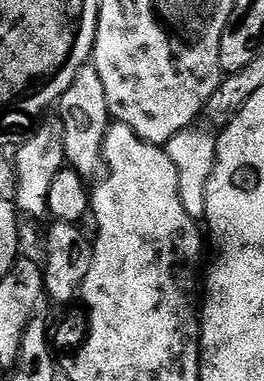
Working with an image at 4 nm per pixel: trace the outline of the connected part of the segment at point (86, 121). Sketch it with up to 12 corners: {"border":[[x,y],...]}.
{"border":[[91,62],[60,98],[66,165],[103,168],[111,123]]}

